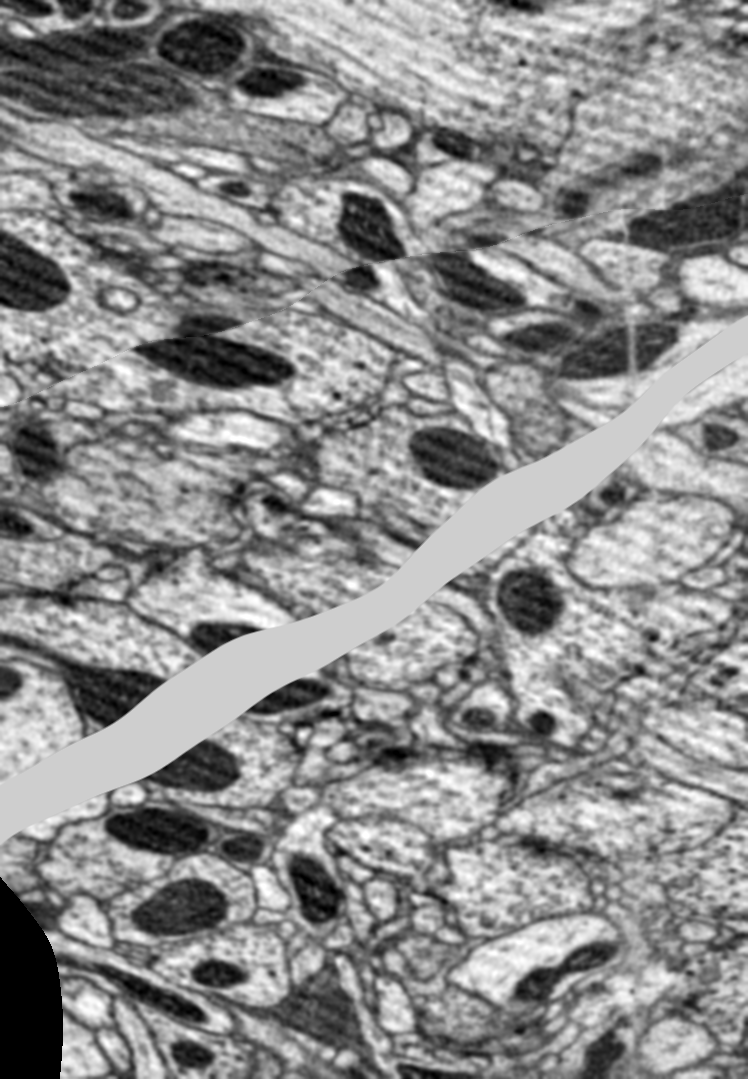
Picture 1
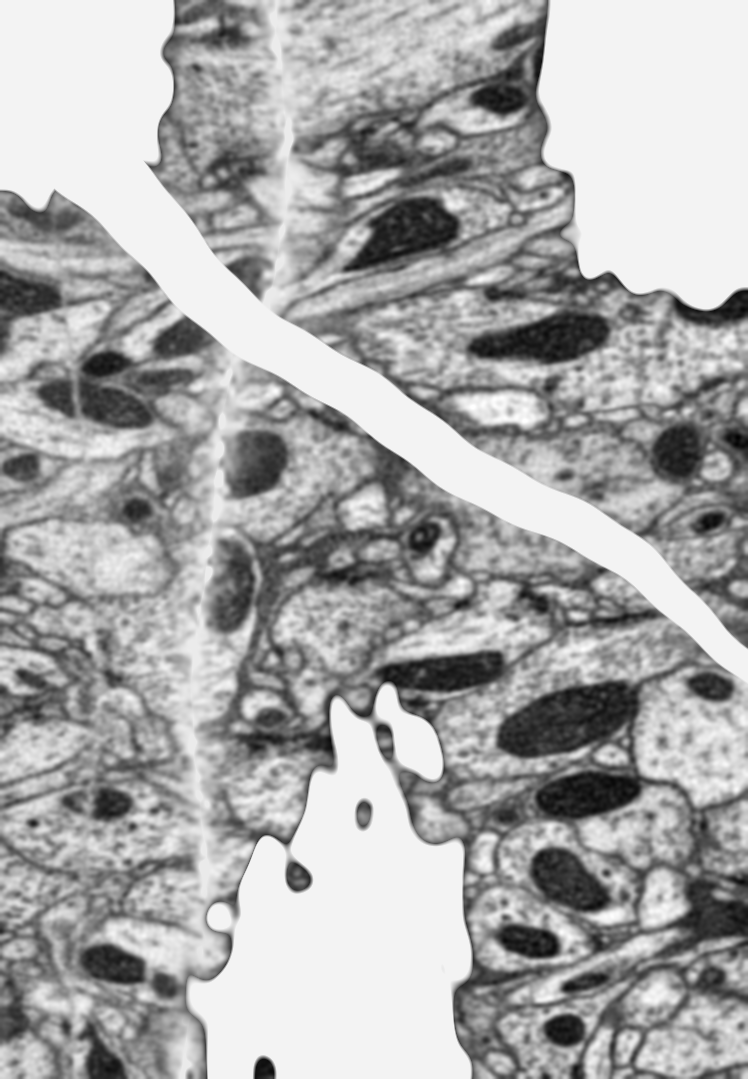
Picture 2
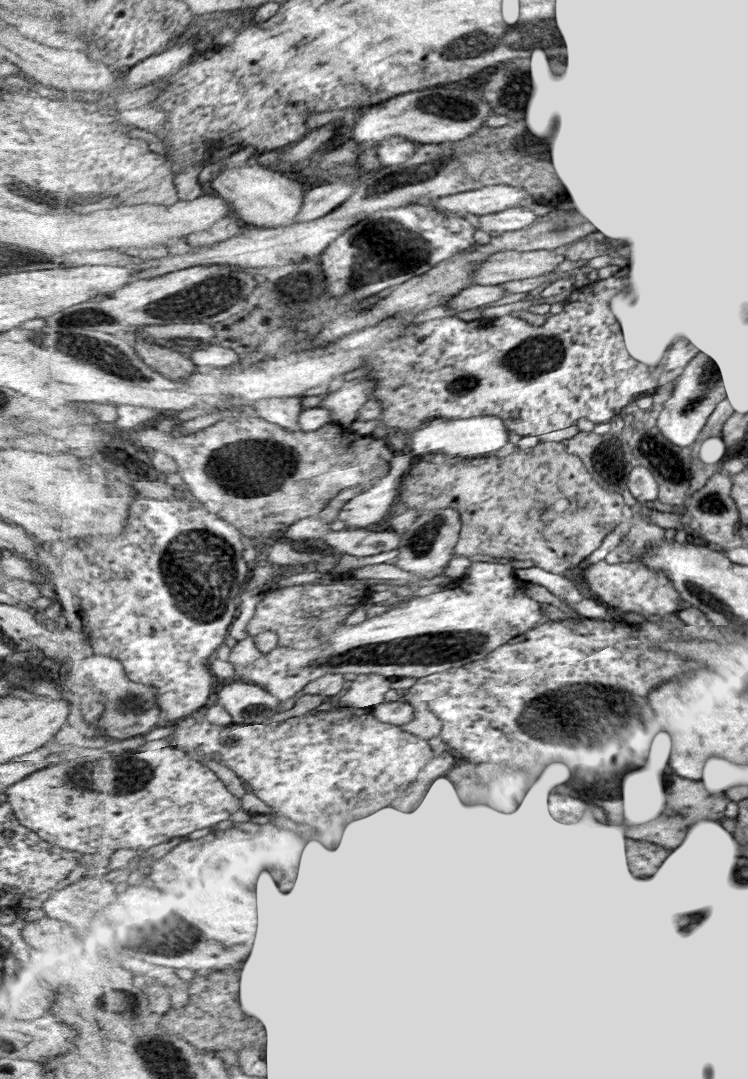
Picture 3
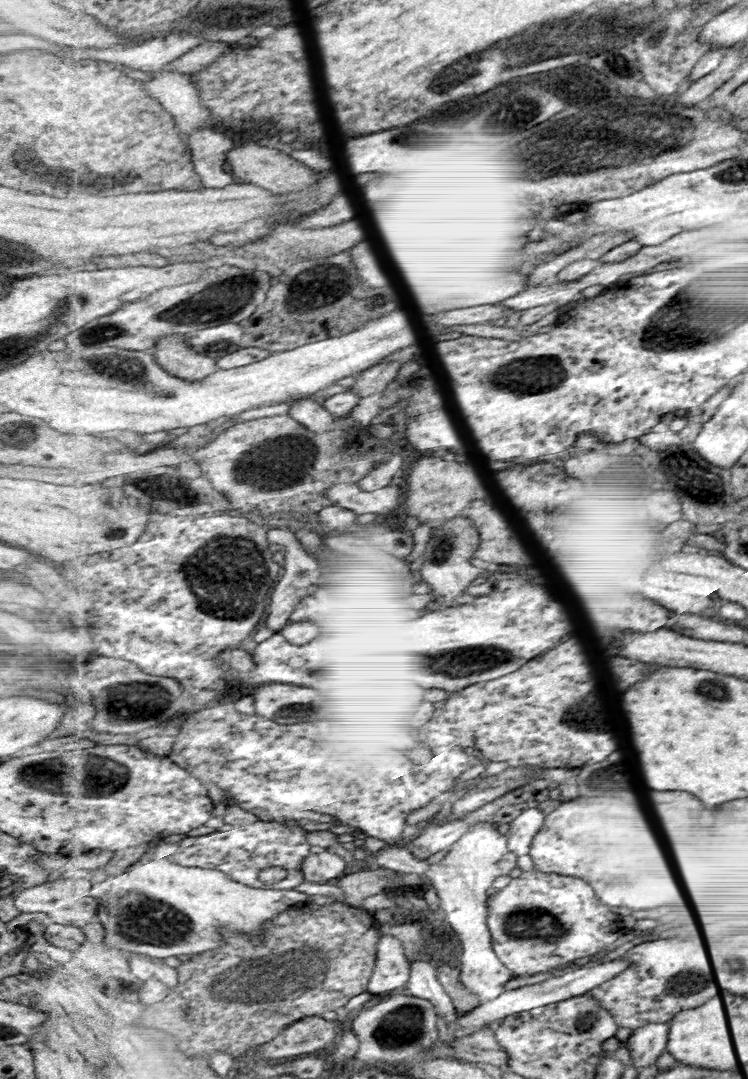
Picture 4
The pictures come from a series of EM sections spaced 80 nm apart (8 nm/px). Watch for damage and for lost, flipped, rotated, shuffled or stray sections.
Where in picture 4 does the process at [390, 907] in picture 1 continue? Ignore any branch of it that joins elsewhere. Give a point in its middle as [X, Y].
[329, 782]

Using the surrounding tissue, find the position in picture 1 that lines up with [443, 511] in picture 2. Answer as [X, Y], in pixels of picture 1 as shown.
[261, 489]

